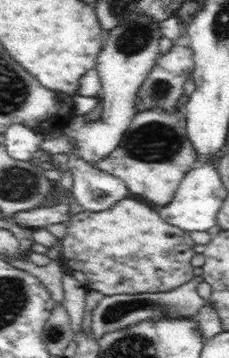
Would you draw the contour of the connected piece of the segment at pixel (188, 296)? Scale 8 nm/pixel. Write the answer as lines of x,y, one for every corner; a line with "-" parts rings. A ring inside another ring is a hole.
195,275
192,279
172,291
161,293
137,293
137,295
105,295
99,301
99,305
94,311
93,321
91,321
91,331
93,331
96,340
101,339
105,333
123,329
127,325
135,325
145,319
157,319
163,314
171,314
172,317
194,317
199,313
199,309
206,305
205,299
197,294
195,286
204,282
204,275

